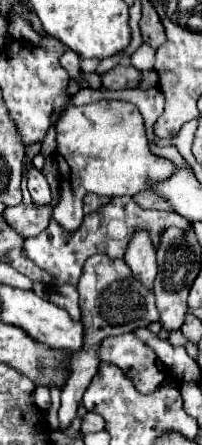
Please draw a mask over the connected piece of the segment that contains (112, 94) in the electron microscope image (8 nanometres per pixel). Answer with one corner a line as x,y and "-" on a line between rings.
98,89
98,97
100,99
126,99
132,101
144,115
146,121
146,135
150,141
154,141
154,131
152,125
156,123
156,119
162,115
164,111
164,97
162,93
158,93
158,89
126,89
126,91
100,91

